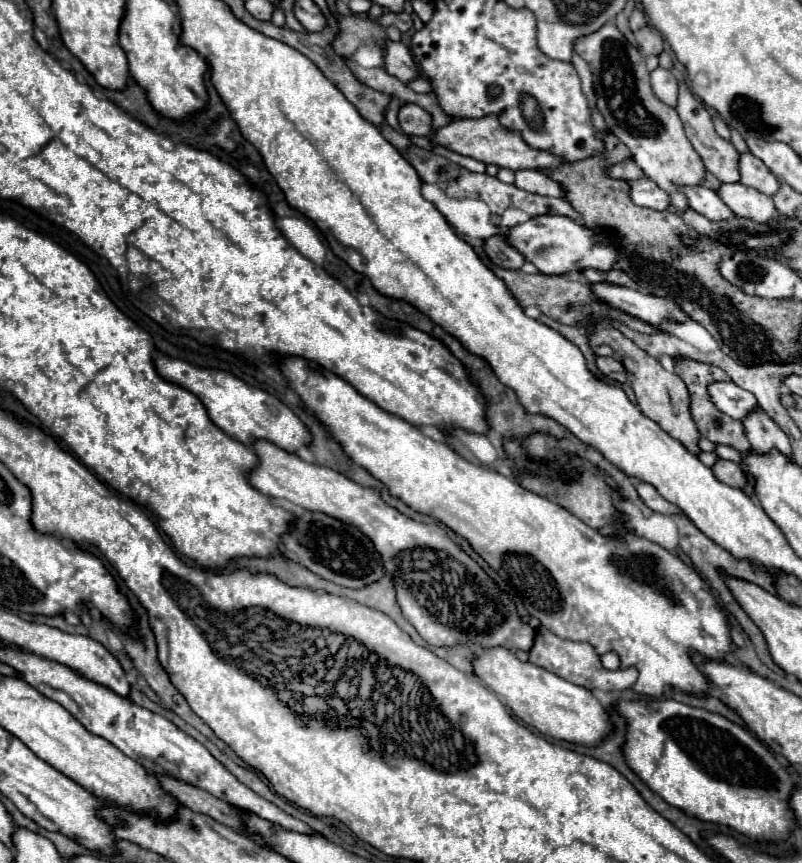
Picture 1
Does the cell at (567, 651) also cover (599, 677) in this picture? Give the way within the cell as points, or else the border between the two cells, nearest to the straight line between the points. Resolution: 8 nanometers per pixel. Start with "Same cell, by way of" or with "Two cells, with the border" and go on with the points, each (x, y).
Same cell, by way of (587, 656)

